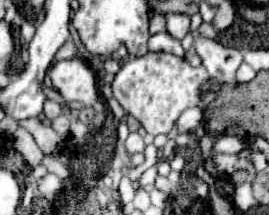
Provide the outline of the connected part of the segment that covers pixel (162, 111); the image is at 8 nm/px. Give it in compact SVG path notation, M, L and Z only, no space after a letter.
M148 52L128 60L128 66L120 68L112 80L112 92L120 106L132 114L148 134L156 136L168 134L186 108L202 104L198 88L202 82L206 82L206 78L208 74L202 66L194 68L184 58L178 58L170 52Z

